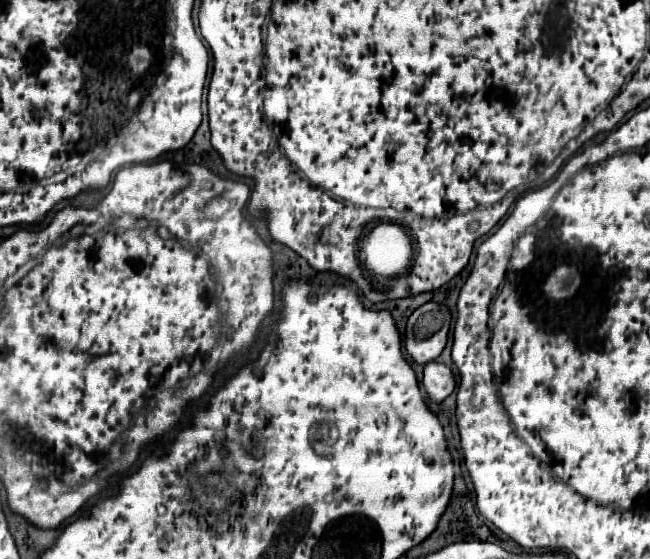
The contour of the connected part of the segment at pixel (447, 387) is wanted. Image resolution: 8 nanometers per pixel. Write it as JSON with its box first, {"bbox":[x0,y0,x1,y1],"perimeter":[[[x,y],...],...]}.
{"bbox":[424,362,456,402],"perimeter":[[[428,362],[424,368],[424,388],[428,396],[436,402],[442,402],[444,398],[448,398],[456,388],[456,380],[450,366],[440,362]]]}

